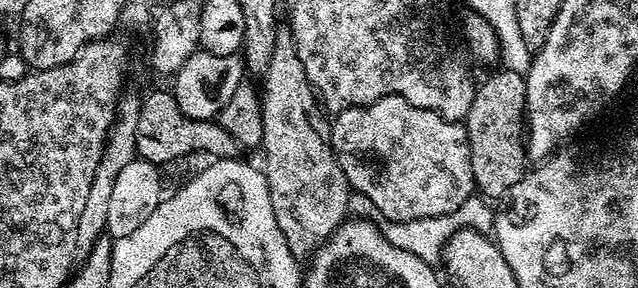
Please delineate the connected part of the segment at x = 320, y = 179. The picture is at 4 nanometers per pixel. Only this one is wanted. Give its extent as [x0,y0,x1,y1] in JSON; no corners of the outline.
[260,28,351,259]

